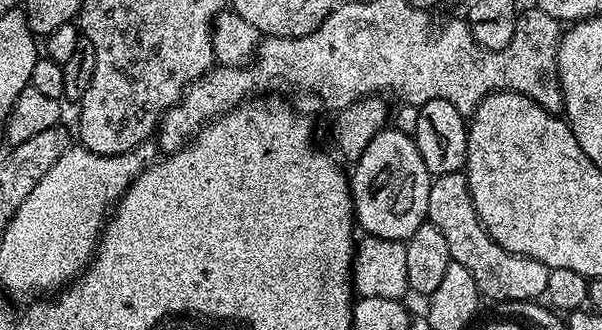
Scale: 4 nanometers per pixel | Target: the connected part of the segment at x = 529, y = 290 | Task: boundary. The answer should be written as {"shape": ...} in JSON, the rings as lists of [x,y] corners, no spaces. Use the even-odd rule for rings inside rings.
{"shape":[[[463,171],[432,178],[426,222],[441,229],[445,242],[449,245],[452,263],[465,265],[465,269],[473,273],[473,281],[477,281],[477,289],[484,300],[495,299],[496,304],[501,304],[539,301],[546,296],[551,268],[536,259],[509,253],[501,249],[501,245],[497,245],[493,237],[489,237],[477,217],[477,209],[473,205],[473,197],[469,193],[467,177]]]}

